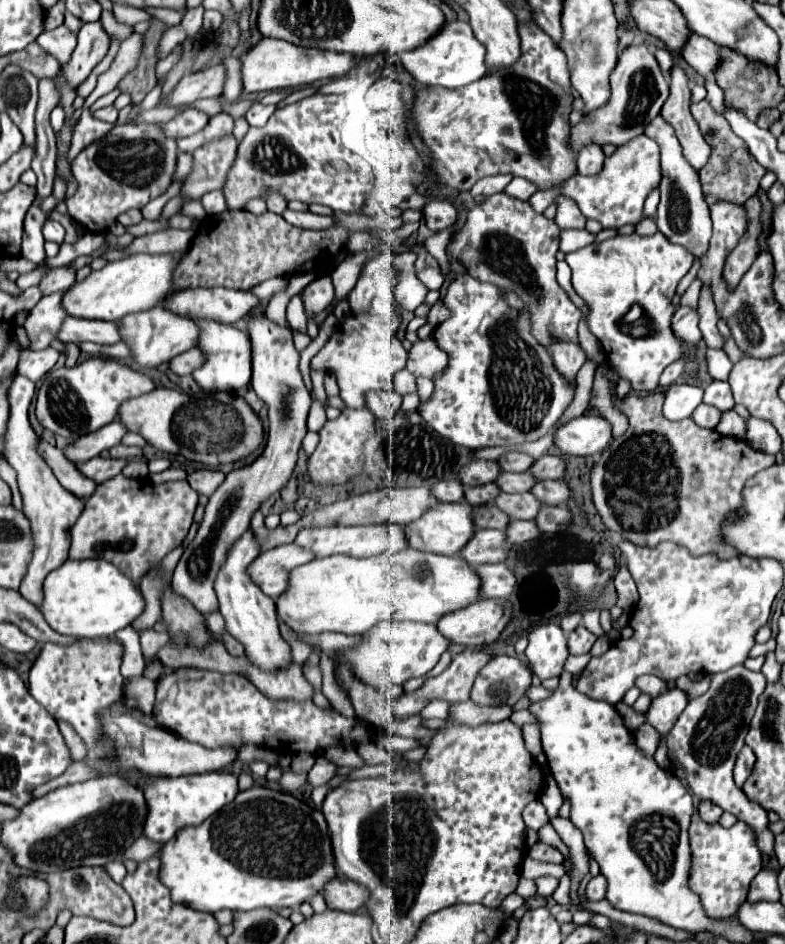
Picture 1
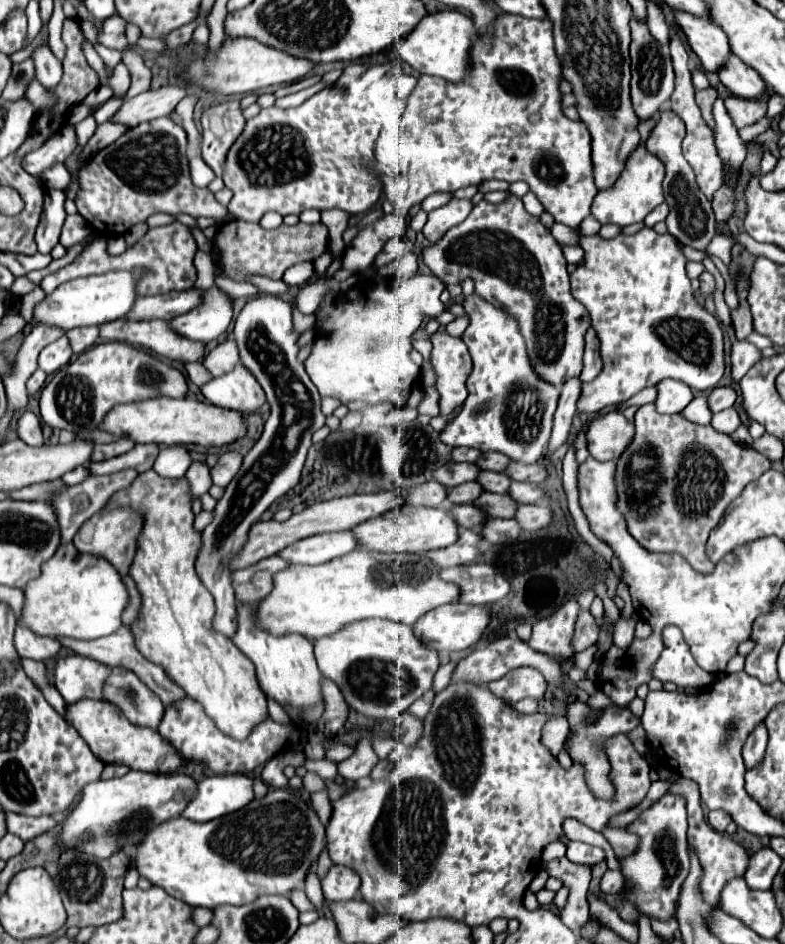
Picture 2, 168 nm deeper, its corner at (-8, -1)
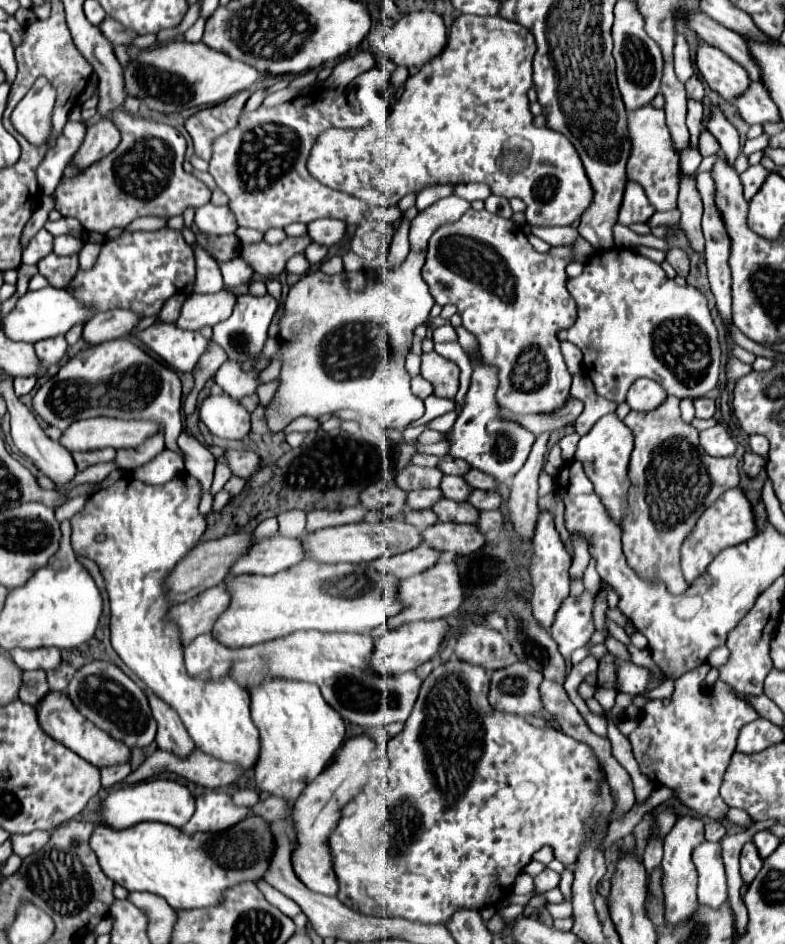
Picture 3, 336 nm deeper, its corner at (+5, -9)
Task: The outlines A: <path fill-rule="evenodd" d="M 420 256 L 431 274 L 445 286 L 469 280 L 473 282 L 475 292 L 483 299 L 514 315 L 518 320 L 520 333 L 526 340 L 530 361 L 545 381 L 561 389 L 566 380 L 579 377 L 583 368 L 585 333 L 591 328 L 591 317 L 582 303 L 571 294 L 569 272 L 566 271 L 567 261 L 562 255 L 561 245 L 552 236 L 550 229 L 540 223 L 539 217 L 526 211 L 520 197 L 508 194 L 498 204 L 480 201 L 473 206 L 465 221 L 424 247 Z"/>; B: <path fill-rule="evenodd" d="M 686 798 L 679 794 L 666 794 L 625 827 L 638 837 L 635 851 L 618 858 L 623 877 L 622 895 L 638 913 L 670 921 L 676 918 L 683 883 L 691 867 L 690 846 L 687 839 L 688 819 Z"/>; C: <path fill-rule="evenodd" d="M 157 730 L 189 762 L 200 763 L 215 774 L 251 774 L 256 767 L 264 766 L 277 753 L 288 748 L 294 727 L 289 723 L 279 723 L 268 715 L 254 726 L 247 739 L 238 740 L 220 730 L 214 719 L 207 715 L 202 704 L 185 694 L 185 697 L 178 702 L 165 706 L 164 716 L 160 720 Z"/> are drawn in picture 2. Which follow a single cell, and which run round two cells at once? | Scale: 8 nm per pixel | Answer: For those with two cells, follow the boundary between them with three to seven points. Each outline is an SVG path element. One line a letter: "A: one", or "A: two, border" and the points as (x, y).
A: one
B: one
C: one

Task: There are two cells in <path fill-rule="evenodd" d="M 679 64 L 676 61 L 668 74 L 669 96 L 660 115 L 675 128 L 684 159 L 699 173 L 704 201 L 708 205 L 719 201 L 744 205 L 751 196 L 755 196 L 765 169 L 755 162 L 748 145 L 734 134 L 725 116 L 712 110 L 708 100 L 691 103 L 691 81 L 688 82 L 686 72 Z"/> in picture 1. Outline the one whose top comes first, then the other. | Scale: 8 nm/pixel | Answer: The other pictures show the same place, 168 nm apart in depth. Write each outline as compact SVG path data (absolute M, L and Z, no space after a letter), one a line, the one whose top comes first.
M676 61L668 74L669 96L660 115L675 128L684 159L699 173L709 160L711 148L691 114L691 81L688 82L686 72L679 64Z
M708 100L691 103L690 110L703 138L711 148L709 160L699 172L704 201L708 205L719 201L744 205L751 196L755 196L765 169L755 162L754 156L748 150L748 145L734 134L725 116L718 115L715 110L712 110Z

